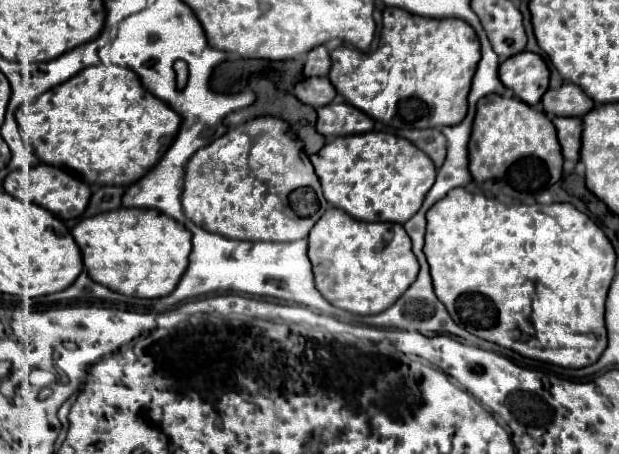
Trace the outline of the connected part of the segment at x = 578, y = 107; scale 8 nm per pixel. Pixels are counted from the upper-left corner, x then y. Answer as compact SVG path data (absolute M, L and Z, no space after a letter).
M564 83L560 89L548 89L544 93L542 105L546 115L552 117L584 117L592 111L594 101L574 83Z

